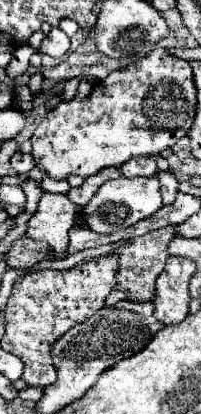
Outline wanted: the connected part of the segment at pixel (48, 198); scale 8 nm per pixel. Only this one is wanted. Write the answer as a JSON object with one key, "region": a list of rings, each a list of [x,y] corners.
{"region":[[[43,192],[37,212],[27,222],[25,236],[33,238],[33,240],[45,240],[45,242],[49,242],[49,246],[53,250],[53,258],[55,260],[65,260],[67,258],[65,256],[65,248],[69,248],[69,228],[75,224],[75,220],[77,220],[79,214],[81,214],[81,206],[73,204],[65,194]]]}

